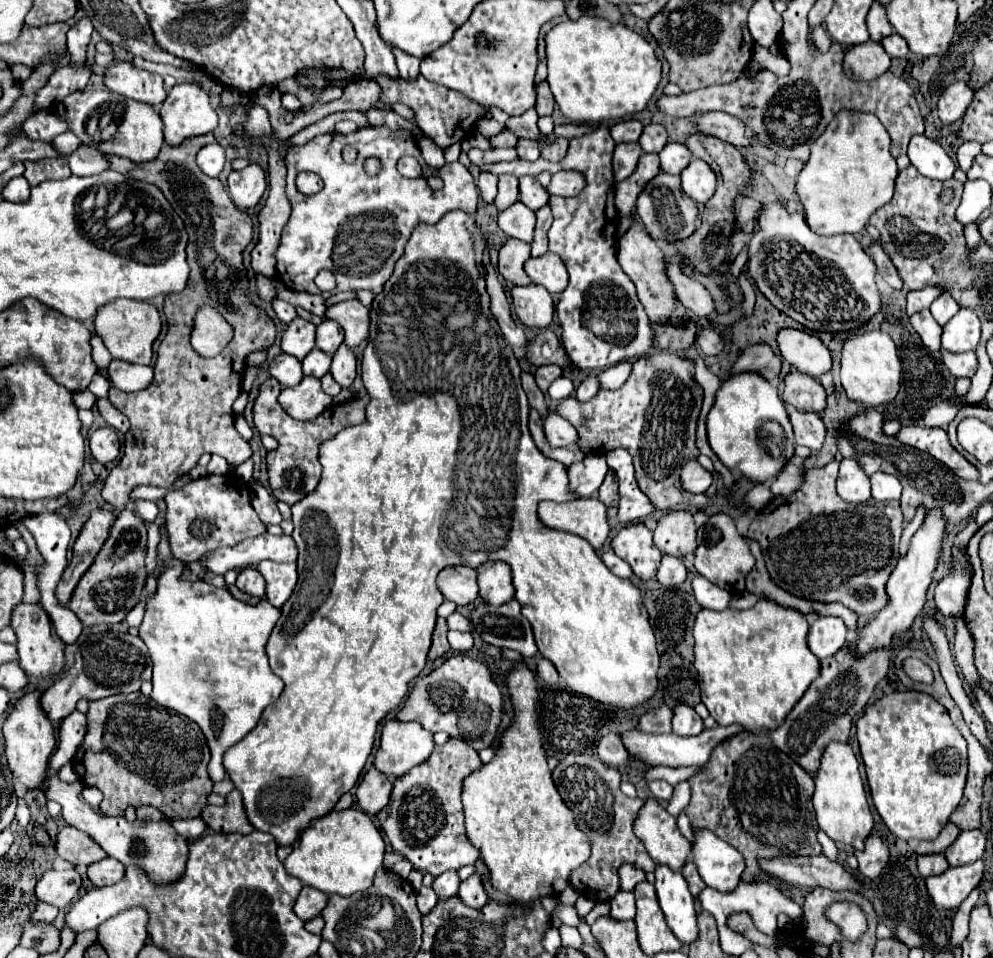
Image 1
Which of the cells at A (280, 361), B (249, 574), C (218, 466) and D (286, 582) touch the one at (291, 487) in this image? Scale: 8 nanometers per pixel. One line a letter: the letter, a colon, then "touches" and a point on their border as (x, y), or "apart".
A: touches (277, 380)
B: apart
C: apart
D: apart

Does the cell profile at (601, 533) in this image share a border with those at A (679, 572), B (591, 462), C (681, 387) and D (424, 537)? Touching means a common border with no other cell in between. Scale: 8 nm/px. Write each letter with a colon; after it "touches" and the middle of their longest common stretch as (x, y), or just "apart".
A: apart
B: touches (584, 497)
C: apart
D: touches (561, 529)

